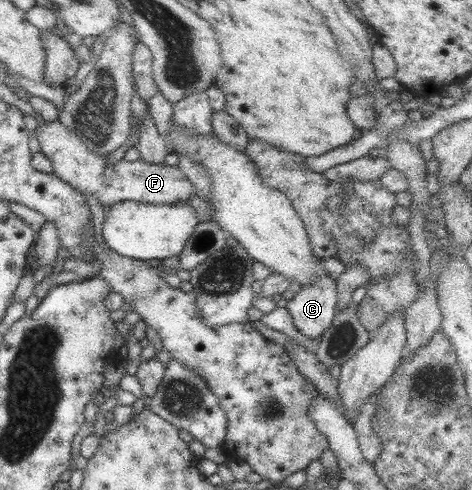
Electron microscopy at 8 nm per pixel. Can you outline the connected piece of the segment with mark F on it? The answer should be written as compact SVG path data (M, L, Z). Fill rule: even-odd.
M59 120L40 123L32 135L37 137L41 150L53 165L53 174L62 178L67 184L79 190L81 194L92 194L99 200L101 206L107 208L115 202L143 202L147 205L183 205L190 204L191 196L195 195L195 185L183 174L177 165L166 165L163 163L148 163L139 158L137 161L128 162L123 159L117 163L105 163L106 156L99 156L90 152L85 143L75 134L74 130L68 128Z

